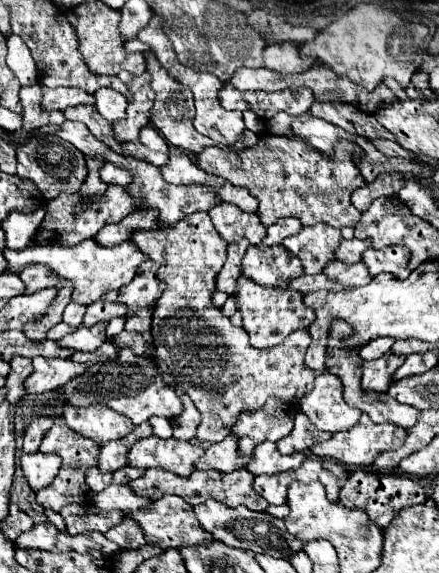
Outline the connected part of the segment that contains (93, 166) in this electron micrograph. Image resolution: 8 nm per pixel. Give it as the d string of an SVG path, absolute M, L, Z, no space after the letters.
M86 158L86 162L88 162L88 178L86 178L86 182L84 182L84 186L82 186L82 194L86 196L96 196L96 194L104 194L104 190L108 188L102 180L100 180L100 176L98 176L98 170L102 168L102 160L94 160L94 158Z

